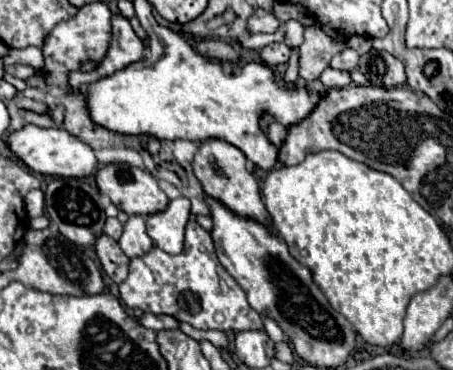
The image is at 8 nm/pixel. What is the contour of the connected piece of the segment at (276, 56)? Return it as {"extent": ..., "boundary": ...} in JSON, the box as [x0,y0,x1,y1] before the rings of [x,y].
{"extent":[259,42,291,66],"boundary":[[[273,42],[273,44],[267,44],[265,48],[259,50],[261,54],[261,60],[267,64],[267,66],[279,66],[279,64],[285,64],[291,56],[291,48],[287,44],[279,44],[279,42]]]}

